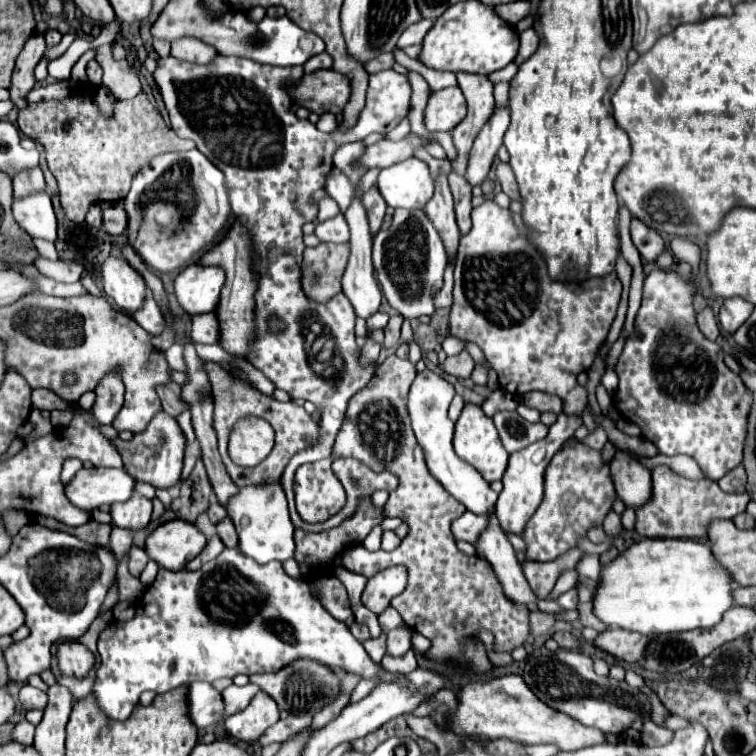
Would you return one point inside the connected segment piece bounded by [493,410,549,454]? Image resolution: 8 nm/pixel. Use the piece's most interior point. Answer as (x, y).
(515, 434)

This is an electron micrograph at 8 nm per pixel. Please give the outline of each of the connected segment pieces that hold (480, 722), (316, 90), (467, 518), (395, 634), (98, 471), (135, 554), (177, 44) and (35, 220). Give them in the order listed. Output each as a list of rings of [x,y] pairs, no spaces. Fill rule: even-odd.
[[[515,674],[493,678],[489,682],[467,684],[459,692],[459,708],[451,714],[451,730],[455,734],[461,734],[461,736],[505,738],[505,740],[513,740],[519,744],[555,744],[559,750],[579,750],[585,746],[607,742],[607,736],[601,730],[577,724],[577,720],[573,720],[571,716],[565,716],[563,712],[557,712],[557,710],[549,708],[547,704],[541,704],[541,700],[537,700],[537,696],[529,690],[525,680],[521,676],[515,676]]]
[[[317,70],[303,74],[297,84],[289,84],[289,94],[293,96],[293,102],[307,108],[309,112],[341,114],[349,100],[351,88],[343,74],[335,70]]]
[[[467,510],[461,518],[453,522],[453,534],[457,540],[465,540],[475,546],[479,540],[479,532],[485,532],[485,528],[489,526],[489,520],[491,516],[481,516]]]
[[[403,622],[399,628],[395,628],[395,630],[389,632],[389,638],[387,638],[387,654],[401,656],[409,648],[411,648],[411,628]]]
[[[81,468],[65,486],[65,496],[81,510],[97,510],[133,496],[133,478],[123,468]]]
[[[133,546],[133,548],[131,548],[131,560],[129,560],[129,572],[131,572],[133,576],[139,576],[139,574],[143,572],[143,568],[147,566],[147,562],[149,562],[149,558],[147,558],[145,550]]]
[[[181,38],[181,40],[175,40],[171,44],[171,56],[173,58],[195,62],[195,64],[207,64],[215,54],[217,54],[215,48],[209,48],[209,44],[205,44],[201,40]]]
[[[41,192],[13,204],[15,222],[33,238],[49,242],[57,240],[57,218],[51,206],[51,198]]]

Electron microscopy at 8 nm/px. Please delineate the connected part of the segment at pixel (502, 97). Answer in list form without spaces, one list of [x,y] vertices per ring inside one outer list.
[[[499,82],[497,86],[495,86],[495,106],[497,108],[503,108],[503,106],[507,106],[507,92],[509,92],[509,84],[507,82]]]

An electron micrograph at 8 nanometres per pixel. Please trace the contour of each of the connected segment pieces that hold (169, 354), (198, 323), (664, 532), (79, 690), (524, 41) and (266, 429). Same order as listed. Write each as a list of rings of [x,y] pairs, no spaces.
[[[175,342],[175,344],[173,344],[169,350],[165,350],[163,354],[165,354],[167,364],[169,364],[173,370],[179,370],[179,372],[185,370],[185,362],[183,362],[183,344],[181,344],[181,342]]]
[[[213,312],[191,316],[191,338],[193,342],[217,344],[219,342],[219,322]]]
[[[655,466],[651,470],[653,474],[653,494],[649,498],[647,504],[639,506],[635,510],[637,514],[637,522],[635,522],[635,530],[645,536],[645,538],[691,538],[691,540],[703,540],[707,534],[707,524],[715,518],[733,518],[741,512],[745,512],[747,502],[751,500],[747,494],[727,494],[723,492],[717,482],[713,480],[687,480],[677,476],[675,472],[671,472],[671,468],[667,466]]]
[[[57,642],[51,647],[51,653],[53,657],[50,669],[51,672],[55,674],[57,682],[59,682],[59,684],[63,684],[63,686],[67,686],[67,688],[71,690],[73,698],[83,698],[85,694],[89,694],[89,692],[91,692],[91,688],[93,688],[93,680],[95,680],[95,669],[92,670],[89,676],[85,676],[85,678],[73,678],[73,676],[65,676],[65,674],[59,670],[57,662]]]
[[[533,28],[521,32],[519,38],[521,38],[521,48],[519,48],[519,54],[517,54],[517,58],[515,58],[515,64],[525,62],[525,60],[537,50],[537,46],[539,46],[539,38],[537,38],[537,34],[533,32]]]
[[[241,418],[229,438],[229,456],[239,466],[257,466],[273,448],[273,428],[257,418]]]

